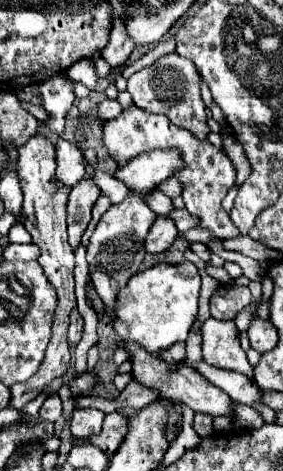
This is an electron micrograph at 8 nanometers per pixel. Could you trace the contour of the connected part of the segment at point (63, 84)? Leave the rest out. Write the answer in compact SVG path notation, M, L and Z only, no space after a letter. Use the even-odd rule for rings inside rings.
M58 74L54 78L48 78L46 82L40 84L40 94L42 94L42 102L44 102L42 106L52 116L46 122L46 126L54 134L62 134L66 112L72 108L72 102L74 102L74 92L72 92L72 86L70 86L70 78L66 74Z

